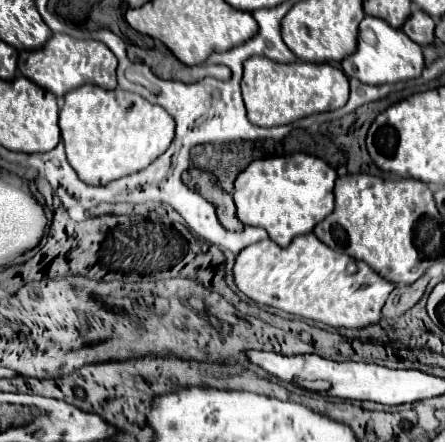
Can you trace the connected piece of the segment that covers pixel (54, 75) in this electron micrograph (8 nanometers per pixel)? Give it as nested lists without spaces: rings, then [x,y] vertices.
[[[55,33],[41,49],[21,51],[17,67],[27,79],[35,81],[37,85],[51,91],[57,97],[63,97],[71,89],[87,85],[87,83],[103,87],[103,89],[115,89],[117,87],[115,55],[111,53],[111,49],[107,49],[107,45],[103,45],[101,41],[93,41],[93,39],[91,41],[79,41],[79,39],[69,37],[69,35]]]

